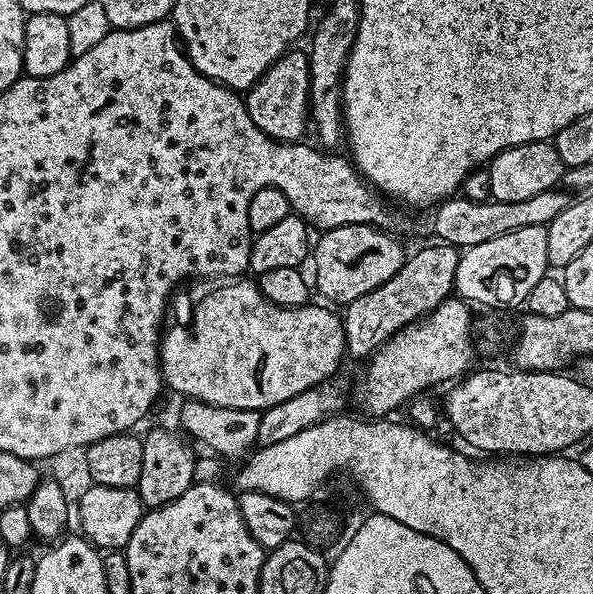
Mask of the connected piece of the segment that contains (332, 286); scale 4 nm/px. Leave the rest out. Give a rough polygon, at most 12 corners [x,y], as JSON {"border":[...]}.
{"border":[[368,225],[321,232],[312,283],[345,305],[392,281],[408,251]]}

